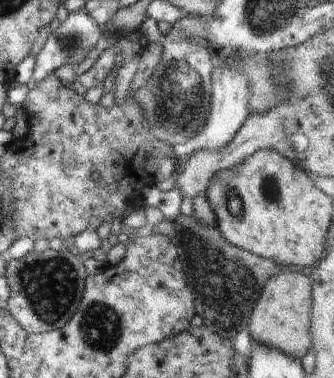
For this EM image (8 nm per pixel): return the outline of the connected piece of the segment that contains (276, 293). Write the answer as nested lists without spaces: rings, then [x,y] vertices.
[[[299,271],[277,272],[267,280],[250,315],[248,328],[251,339],[300,359],[312,348],[311,306],[310,276]]]

